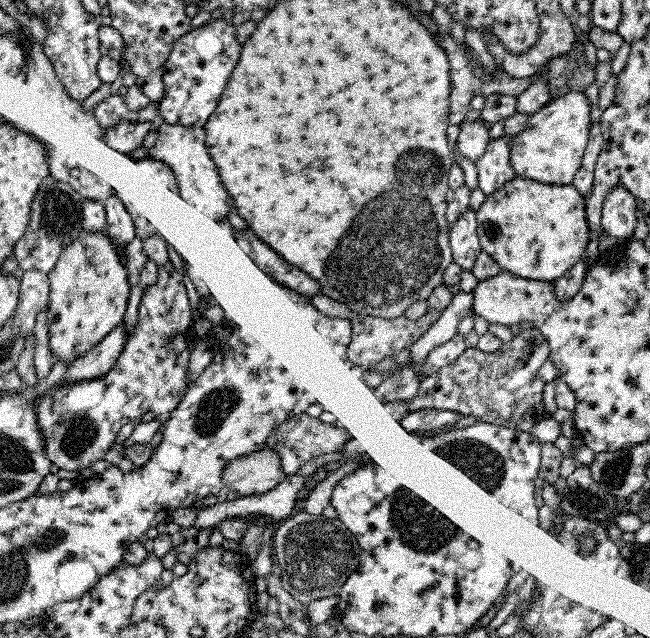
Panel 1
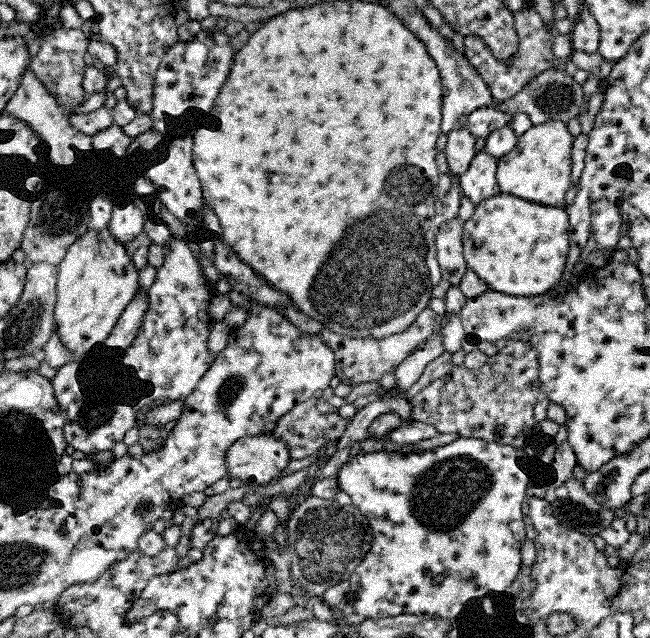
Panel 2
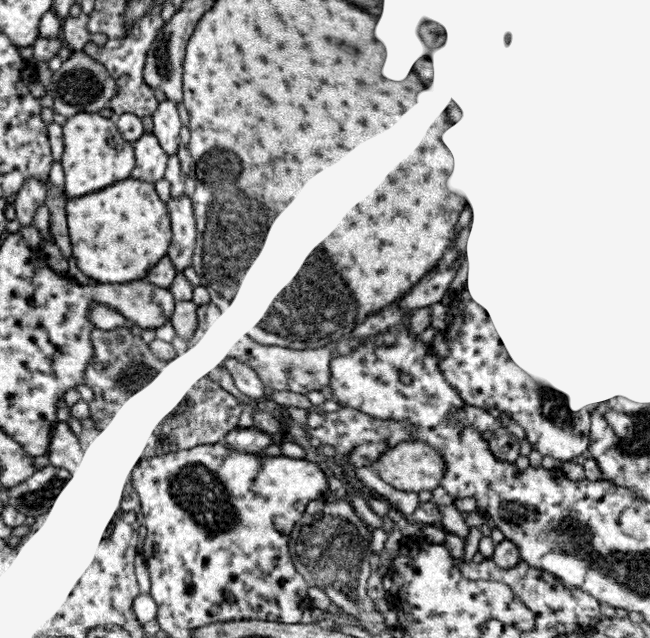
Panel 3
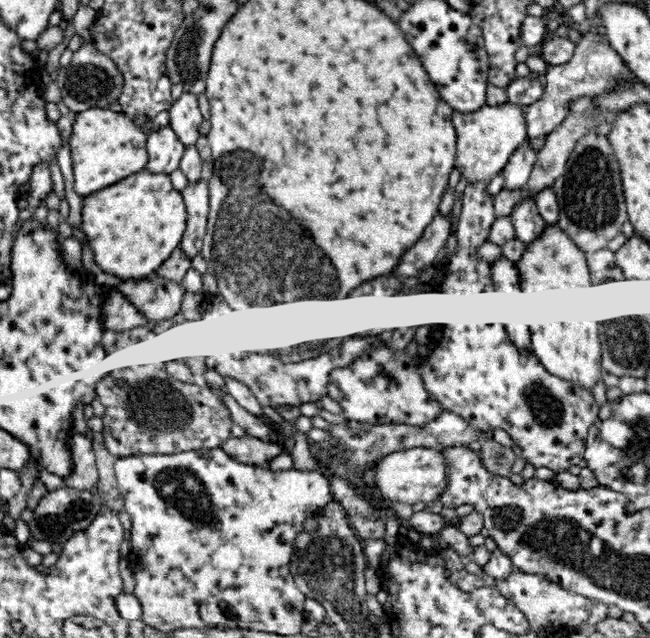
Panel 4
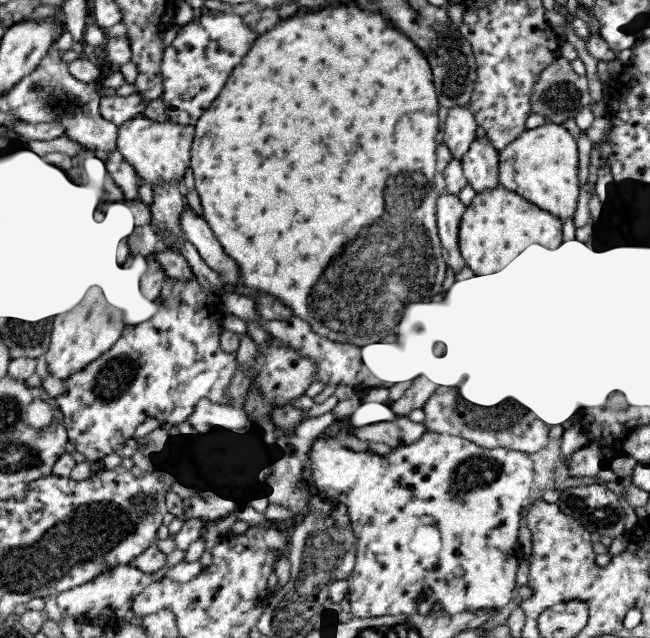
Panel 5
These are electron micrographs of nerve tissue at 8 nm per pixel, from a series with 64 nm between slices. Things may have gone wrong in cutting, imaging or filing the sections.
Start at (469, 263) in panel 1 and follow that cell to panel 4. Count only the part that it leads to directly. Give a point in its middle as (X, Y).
(196, 198)

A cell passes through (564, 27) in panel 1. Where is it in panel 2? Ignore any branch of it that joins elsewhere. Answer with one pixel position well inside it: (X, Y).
(534, 55)

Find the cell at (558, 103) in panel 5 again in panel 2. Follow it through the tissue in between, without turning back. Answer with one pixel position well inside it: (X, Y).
(553, 96)

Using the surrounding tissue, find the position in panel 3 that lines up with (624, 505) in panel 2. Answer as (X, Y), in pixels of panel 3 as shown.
(3, 488)

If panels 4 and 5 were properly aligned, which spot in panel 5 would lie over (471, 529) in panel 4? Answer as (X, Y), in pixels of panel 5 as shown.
(181, 514)

